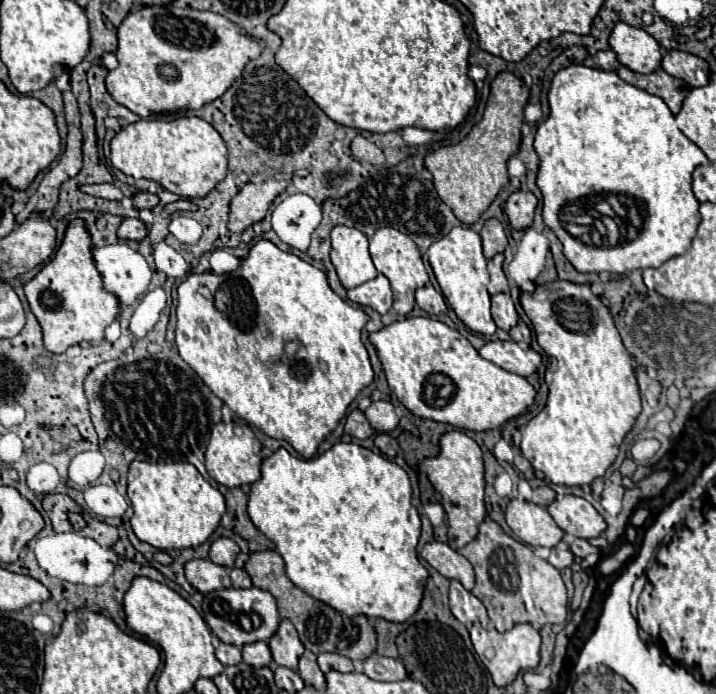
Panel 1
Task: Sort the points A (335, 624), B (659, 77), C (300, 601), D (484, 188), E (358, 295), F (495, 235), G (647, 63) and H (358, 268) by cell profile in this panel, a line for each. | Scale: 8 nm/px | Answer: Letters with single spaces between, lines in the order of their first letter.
A C
B
D
E
F
G
H

